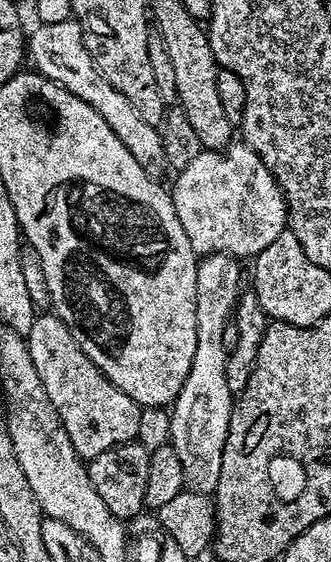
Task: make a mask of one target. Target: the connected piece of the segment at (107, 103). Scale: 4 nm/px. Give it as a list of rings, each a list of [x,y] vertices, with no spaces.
[[[69,19],[62,23],[37,24],[35,28],[33,33],[31,30],[26,41],[26,53],[30,61],[36,64],[33,65],[35,72],[43,77],[49,77],[66,91],[78,95],[78,99],[90,103],[90,107],[94,107],[94,111],[98,111],[98,115],[102,115],[102,119],[110,123],[110,131],[114,131],[114,135],[118,135],[118,139],[126,143],[126,151],[134,155],[138,167],[142,167],[146,175],[157,179],[163,178],[164,169],[169,168],[169,163],[166,151],[162,151],[159,128],[146,123],[146,119],[142,119],[142,115],[138,115],[138,111],[130,107],[130,99],[126,99],[126,95],[122,95],[98,71],[90,51],[84,45],[84,32],[79,21]]]

